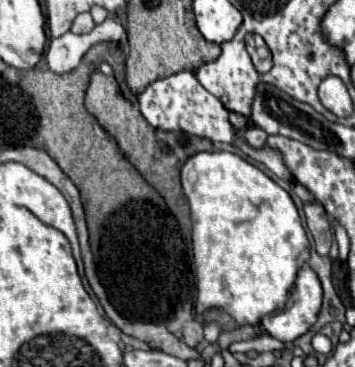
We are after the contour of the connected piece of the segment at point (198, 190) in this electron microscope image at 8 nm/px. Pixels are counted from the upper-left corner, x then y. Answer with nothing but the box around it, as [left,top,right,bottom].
[182,153,310,325]

